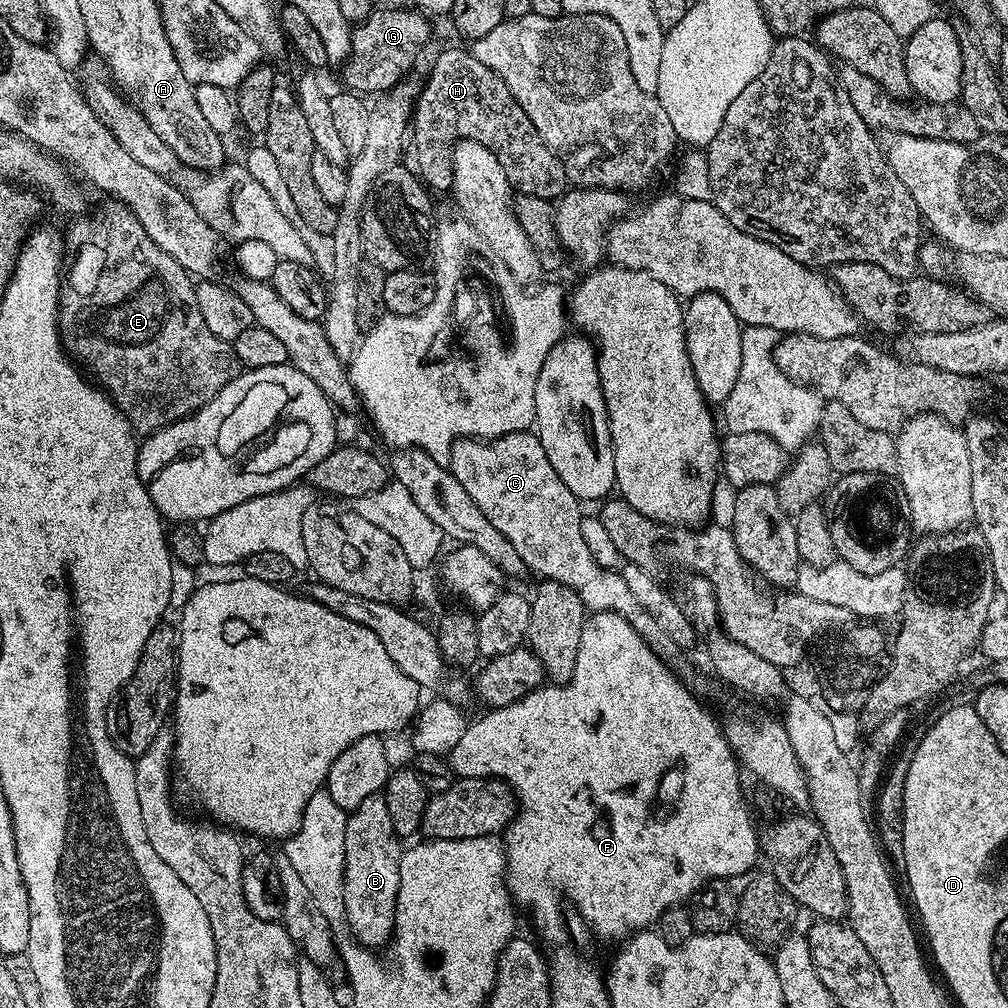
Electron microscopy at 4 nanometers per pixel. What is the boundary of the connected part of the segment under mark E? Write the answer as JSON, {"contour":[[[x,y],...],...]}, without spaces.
{"contour":[[[108,202],[108,205],[100,212],[100,220],[96,216],[88,215],[81,215],[77,219],[81,220],[73,226],[68,240],[66,236],[67,251],[69,248],[70,251],[76,253],[72,256],[72,265],[69,268],[67,265],[66,271],[63,273],[60,286],[60,339],[64,345],[64,351],[68,353],[69,357],[77,365],[83,366],[87,375],[103,388],[118,405],[121,414],[128,419],[128,425],[132,428],[133,433],[151,434],[158,431],[159,428],[166,427],[167,424],[173,424],[175,420],[183,420],[184,417],[197,412],[202,406],[206,406],[206,402],[215,398],[218,390],[222,390],[222,386],[226,386],[232,379],[240,375],[242,365],[236,356],[233,345],[229,341],[210,334],[206,322],[202,322],[202,310],[198,310],[196,284],[193,277],[181,264],[174,262],[174,258],[170,258],[170,254],[166,254],[166,250],[162,250],[162,246],[154,243],[150,234],[146,234],[146,230],[142,230],[142,222],[138,222],[138,218],[134,218],[134,214],[126,205],[119,202]]]}

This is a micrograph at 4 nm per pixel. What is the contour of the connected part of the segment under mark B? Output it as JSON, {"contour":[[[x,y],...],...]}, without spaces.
{"contour":[[[380,792],[370,794],[362,806],[348,812],[344,839],[344,918],[347,931],[362,945],[387,945],[395,933],[402,865],[400,844],[401,837],[396,835],[394,822],[390,822],[390,810],[386,810],[386,802]]]}

